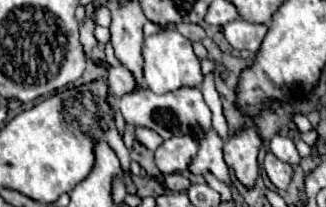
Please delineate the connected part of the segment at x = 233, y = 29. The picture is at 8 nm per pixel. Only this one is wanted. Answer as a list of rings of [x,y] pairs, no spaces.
[[[233,20],[223,28],[223,34],[235,50],[257,52],[265,34],[267,34],[267,26],[251,24],[251,22],[245,22],[245,20]]]

